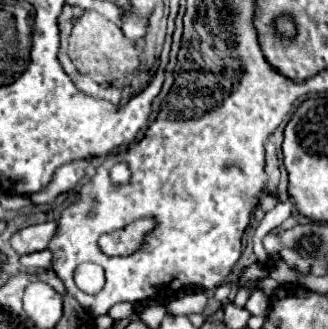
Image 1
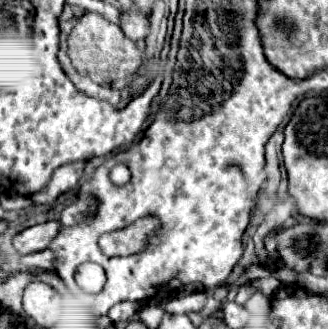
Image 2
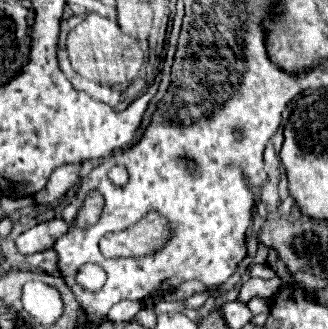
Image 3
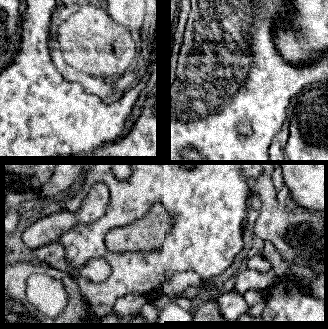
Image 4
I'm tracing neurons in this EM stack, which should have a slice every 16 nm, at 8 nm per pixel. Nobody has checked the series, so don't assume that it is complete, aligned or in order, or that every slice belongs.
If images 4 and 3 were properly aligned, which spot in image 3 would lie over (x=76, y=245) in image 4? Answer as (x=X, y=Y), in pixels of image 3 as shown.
(x=71, y=252)

